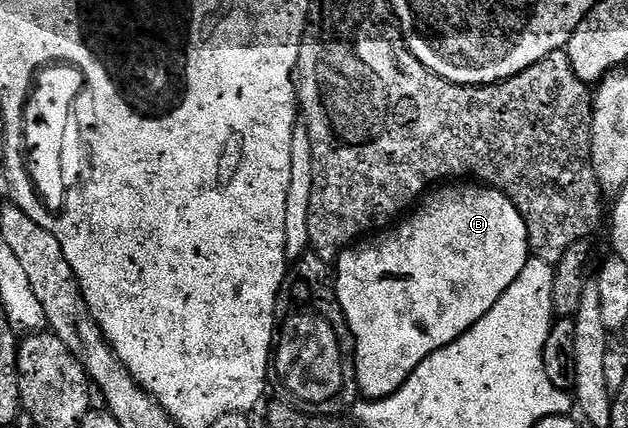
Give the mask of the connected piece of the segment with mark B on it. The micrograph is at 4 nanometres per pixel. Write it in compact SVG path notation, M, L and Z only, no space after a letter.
M449 183L444 187L434 188L424 198L420 208L410 212L400 224L390 228L384 235L374 236L373 239L374 241L370 245L365 245L362 249L357 249L358 247L342 249L335 262L337 298L343 307L343 315L347 319L353 342L357 348L355 385L358 385L365 392L362 394L369 399L389 397L395 391L399 391L399 387L403 387L403 383L407 383L411 371L415 371L415 367L419 367L419 363L423 363L423 359L427 359L435 351L455 343L455 339L459 339L472 325L479 323L479 319L483 319L495 307L500 296L511 287L511 283L515 279L519 278L519 273L523 271L524 265L531 258L525 220L523 215L519 215L515 203L511 203L511 199L507 199L507 195L503 195L499 190L488 188L480 183Z

